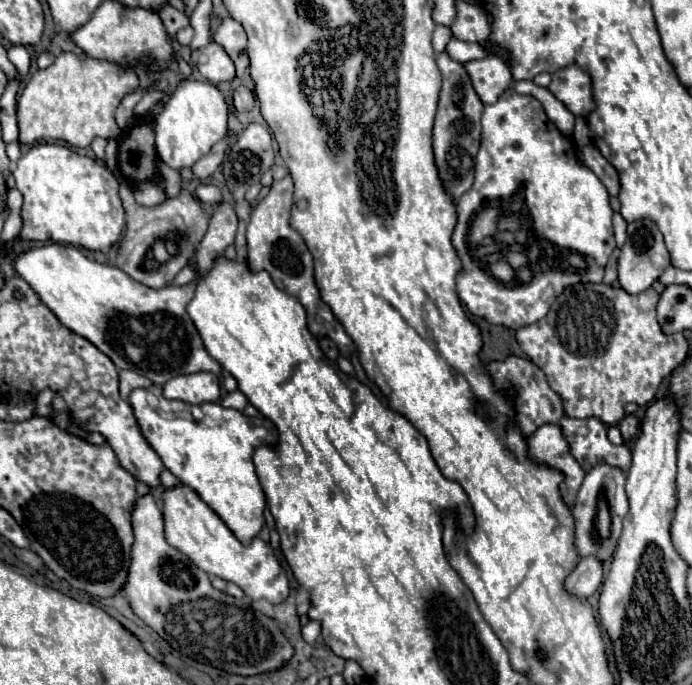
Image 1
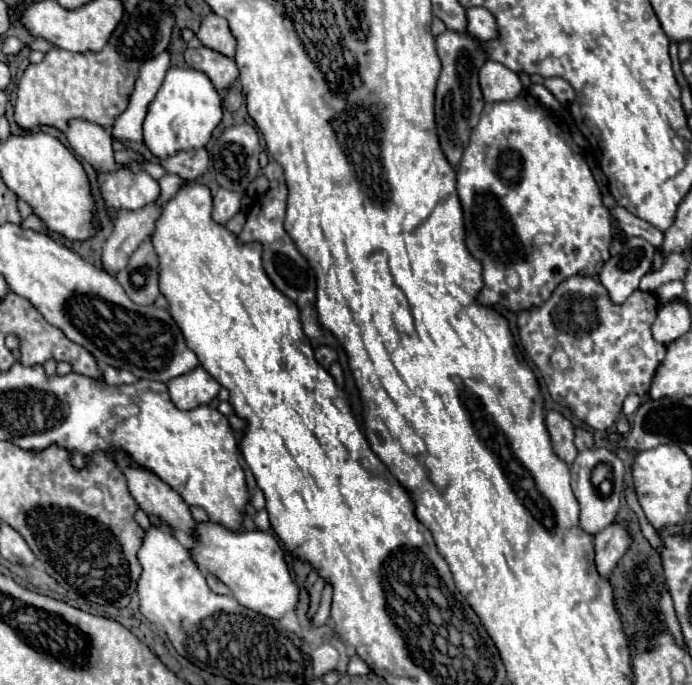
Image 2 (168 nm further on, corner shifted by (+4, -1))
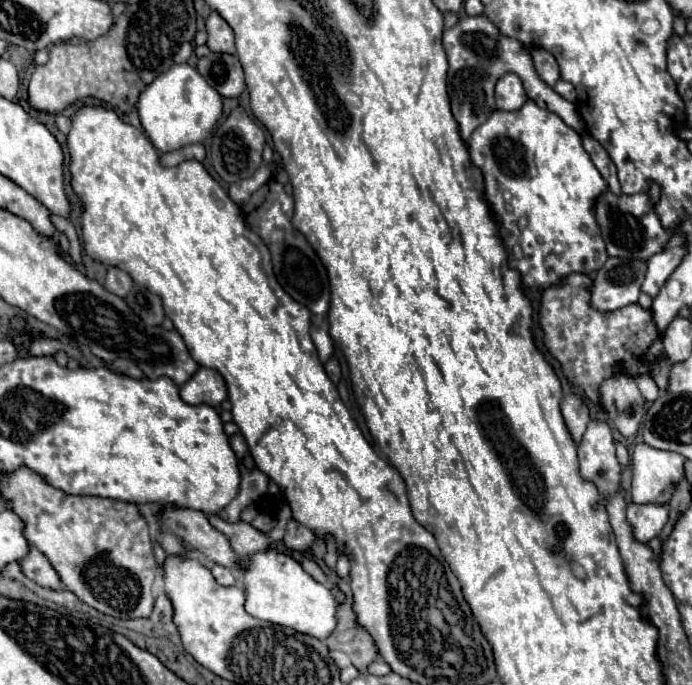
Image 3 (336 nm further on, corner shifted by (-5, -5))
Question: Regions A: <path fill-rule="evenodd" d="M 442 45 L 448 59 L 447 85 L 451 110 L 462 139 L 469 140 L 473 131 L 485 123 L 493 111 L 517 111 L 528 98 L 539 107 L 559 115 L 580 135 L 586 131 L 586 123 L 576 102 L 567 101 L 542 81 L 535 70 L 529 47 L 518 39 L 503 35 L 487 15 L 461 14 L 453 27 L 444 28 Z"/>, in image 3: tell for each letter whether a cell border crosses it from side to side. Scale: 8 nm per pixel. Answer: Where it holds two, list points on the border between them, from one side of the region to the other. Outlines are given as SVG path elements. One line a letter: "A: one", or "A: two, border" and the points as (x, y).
A: two, border (528, 97), (517, 74), (514, 71), (507, 72), (494, 86), (493, 94), (496, 109)

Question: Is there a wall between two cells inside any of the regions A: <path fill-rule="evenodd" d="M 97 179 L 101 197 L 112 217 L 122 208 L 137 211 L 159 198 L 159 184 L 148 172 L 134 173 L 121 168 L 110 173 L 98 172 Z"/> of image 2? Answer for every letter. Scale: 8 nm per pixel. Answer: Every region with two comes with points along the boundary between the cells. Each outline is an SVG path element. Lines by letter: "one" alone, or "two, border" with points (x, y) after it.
A: one

